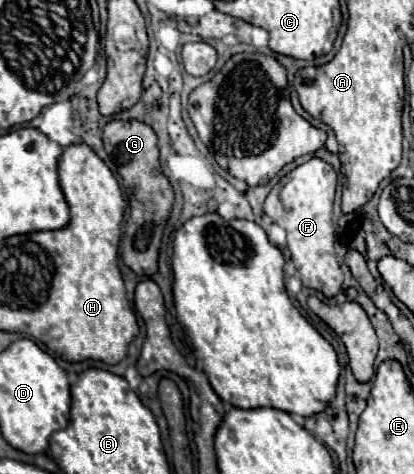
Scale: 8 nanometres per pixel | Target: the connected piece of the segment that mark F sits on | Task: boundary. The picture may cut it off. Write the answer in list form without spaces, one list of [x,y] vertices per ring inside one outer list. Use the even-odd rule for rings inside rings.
[[[313,157],[287,173],[279,183],[267,195],[263,211],[287,231],[287,247],[291,251],[291,261],[297,267],[297,277],[301,279],[303,287],[315,289],[325,297],[335,297],[343,285],[343,273],[335,257],[336,236],[331,221],[337,173],[329,163]]]

